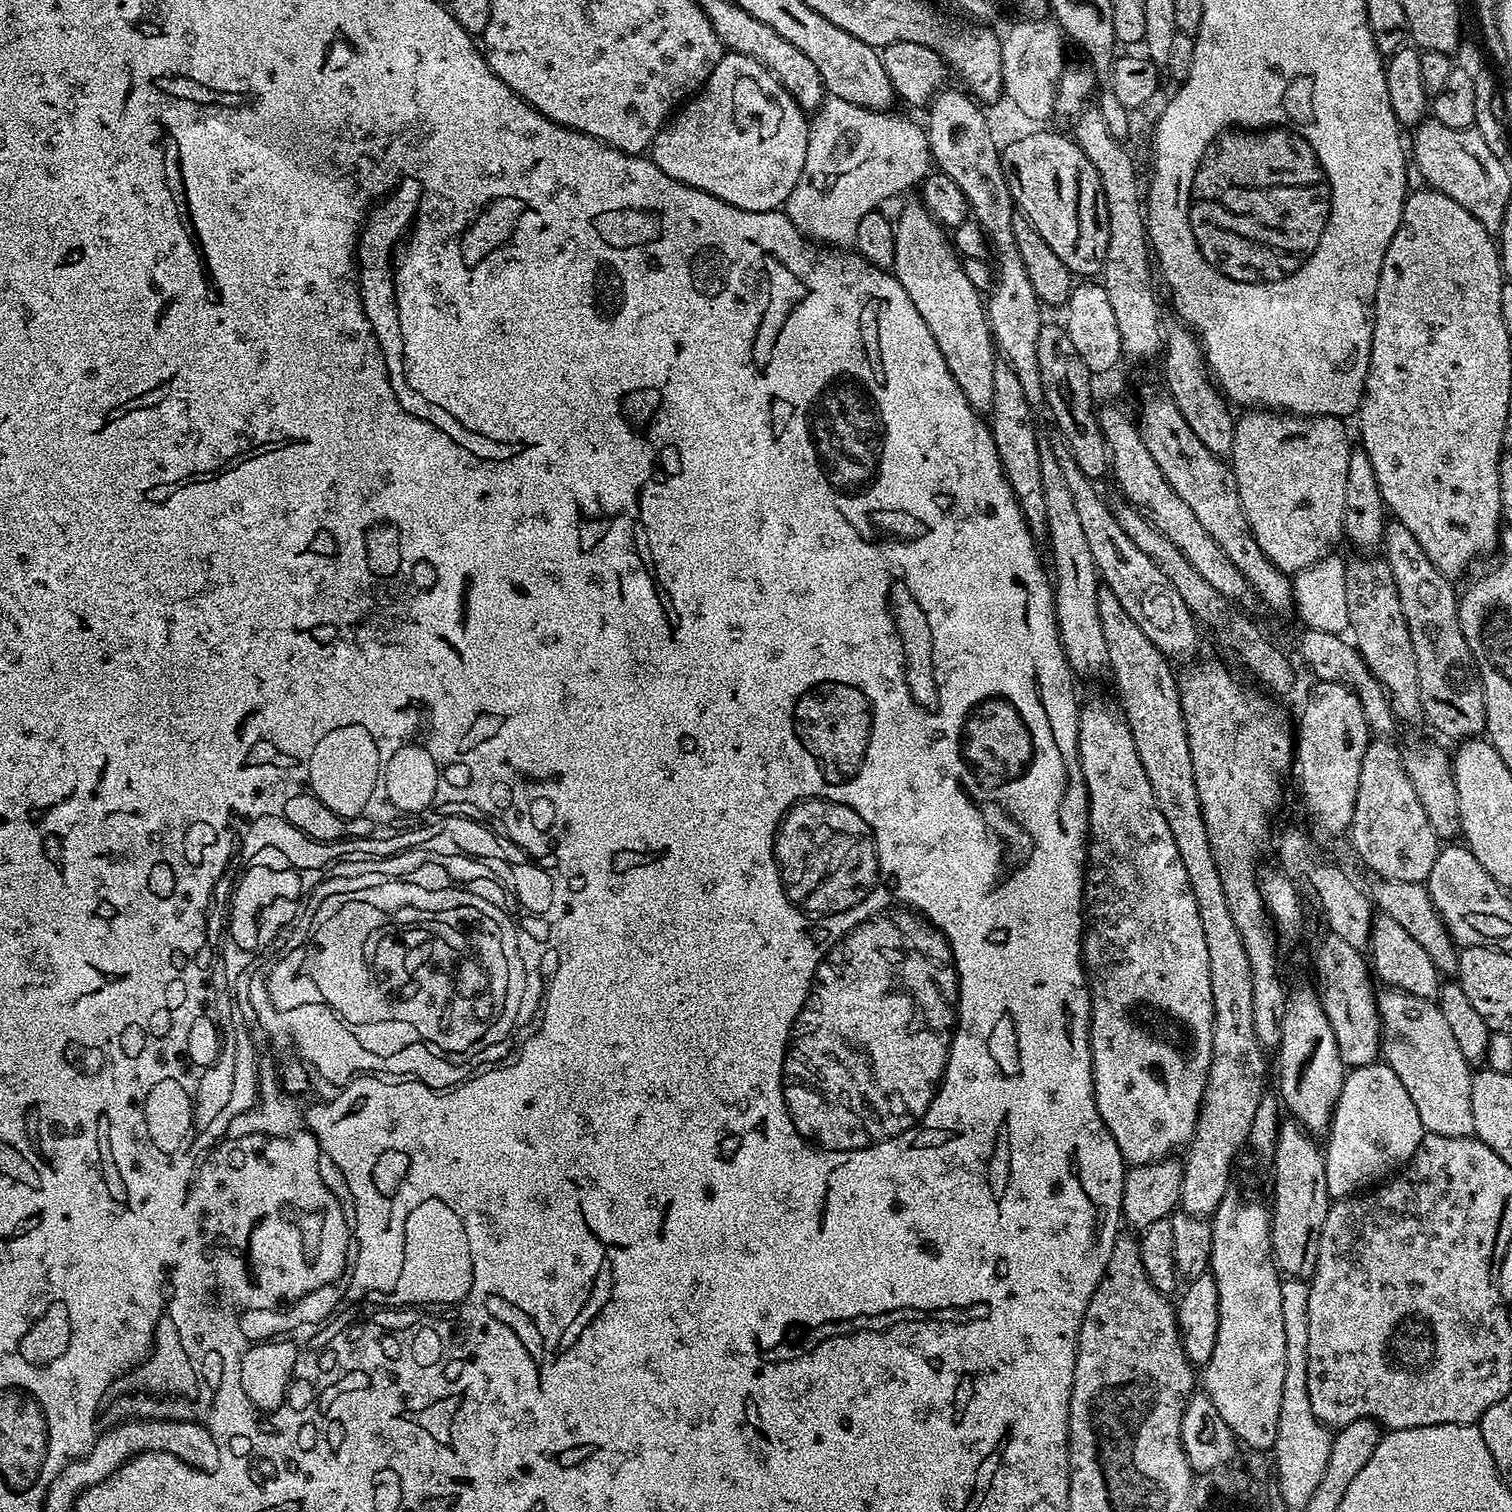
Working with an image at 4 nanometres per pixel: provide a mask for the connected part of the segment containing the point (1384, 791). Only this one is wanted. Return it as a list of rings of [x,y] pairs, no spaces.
[[[1388,738],[1369,739],[1366,754],[1362,754],[1362,774],[1358,774],[1358,798],[1354,802],[1351,836],[1352,848],[1360,855],[1361,862],[1368,867],[1367,871],[1384,880],[1427,881],[1436,856],[1441,852],[1441,841],[1434,826],[1430,826],[1430,818],[1426,818],[1426,810],[1422,810],[1422,802],[1418,802],[1418,794],[1414,794],[1414,786],[1404,769],[1401,749],[1396,749]]]

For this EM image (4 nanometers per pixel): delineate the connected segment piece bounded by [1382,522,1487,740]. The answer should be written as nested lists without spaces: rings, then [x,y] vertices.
[[[1389,523],[1382,544],[1385,549],[1388,547],[1386,559],[1414,644],[1419,697],[1422,698],[1425,719],[1432,720],[1437,730],[1448,738],[1465,740],[1479,737],[1487,727],[1485,692],[1476,660],[1466,646],[1466,638],[1458,622],[1458,592],[1452,589],[1453,581],[1436,569],[1430,558],[1426,558],[1422,546],[1418,546],[1418,538],[1414,538],[1406,526]]]

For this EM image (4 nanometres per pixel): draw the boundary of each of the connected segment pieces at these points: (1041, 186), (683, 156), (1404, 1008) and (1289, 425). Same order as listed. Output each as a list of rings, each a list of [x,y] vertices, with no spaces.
[[[1050,131],[1027,135],[1006,145],[1000,154],[1000,165],[1019,211],[1042,234],[1071,275],[1094,278],[1103,271],[1109,244],[1109,216],[1102,182],[1075,139]]]
[[[725,51],[720,57],[718,66],[710,74],[703,88],[691,97],[687,106],[681,107],[661,128],[660,133],[654,138],[650,149],[650,159],[662,170],[662,174],[670,174],[678,182],[682,182],[691,188],[702,190],[730,206],[738,206],[738,210],[754,210],[755,212],[774,212],[783,209],[787,205],[790,194],[806,166],[806,150],[808,149],[809,117],[804,109],[798,106],[796,99],[785,90],[784,85],[765,68],[762,62],[758,62],[753,56],[747,56],[741,52]]]
[[[1386,988],[1377,995],[1377,1008],[1381,1021],[1383,1061],[1390,1065],[1406,1088],[1425,1131],[1442,1134],[1443,1137],[1473,1135],[1470,1099],[1473,1069],[1462,1056],[1458,1041],[1439,1005],[1400,989]]]
[[[1248,410],[1244,417],[1236,420],[1234,442],[1230,453],[1230,467],[1236,475],[1238,494],[1242,502],[1242,510],[1250,522],[1250,530],[1258,542],[1258,546],[1266,554],[1266,558],[1282,572],[1295,574],[1318,564],[1325,556],[1333,551],[1336,543],[1344,540],[1344,507],[1346,506],[1346,470],[1350,466],[1350,454],[1353,445],[1348,444],[1348,432],[1344,429],[1345,421],[1339,416],[1298,416],[1285,414],[1279,410]]]

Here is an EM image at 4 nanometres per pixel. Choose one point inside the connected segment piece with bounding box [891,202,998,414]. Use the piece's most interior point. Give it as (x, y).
(926, 265)

